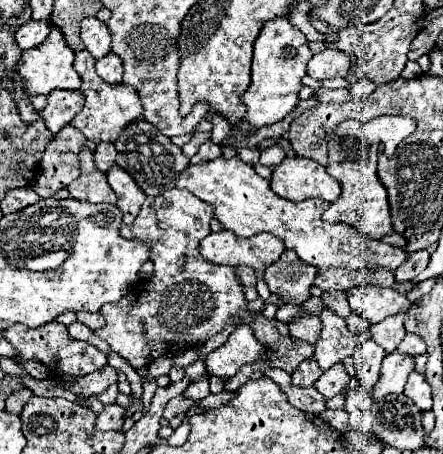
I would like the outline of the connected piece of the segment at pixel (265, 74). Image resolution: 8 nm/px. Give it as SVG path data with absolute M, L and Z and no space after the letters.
M286 17L268 21L256 39L252 81L244 95L240 95L240 101L246 105L246 115L242 121L248 123L252 129L260 129L278 123L288 113L292 113L300 103L298 93L302 89L302 77L306 75L306 63L310 57L312 53L308 49L308 41L300 29L296 29Z

